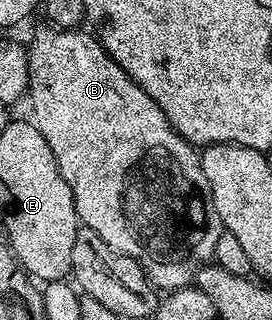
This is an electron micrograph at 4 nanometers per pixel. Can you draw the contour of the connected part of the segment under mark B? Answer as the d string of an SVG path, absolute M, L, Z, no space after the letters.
M46 25L28 43L32 122L44 133L52 157L56 157L60 177L72 189L79 224L92 229L112 249L137 259L155 288L169 293L191 286L202 268L213 260L216 241L220 241L224 230L212 201L212 189L208 189L208 177L204 177L201 154L194 144L176 133L164 109L120 69L103 49L101 38L93 39L84 32Z

